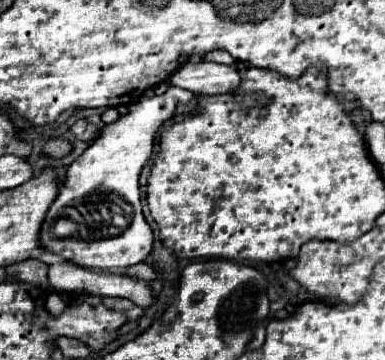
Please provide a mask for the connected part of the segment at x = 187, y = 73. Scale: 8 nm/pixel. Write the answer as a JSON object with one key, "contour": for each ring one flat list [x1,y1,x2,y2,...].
{"contour":[[199,62,199,64,185,64,181,66,169,80,167,86,179,86,195,96,201,94,223,94,233,92,239,86,241,78,235,66]]}

